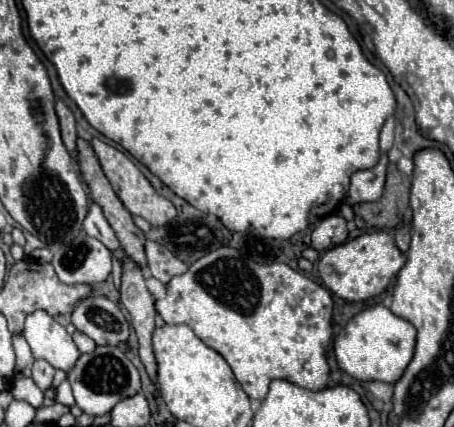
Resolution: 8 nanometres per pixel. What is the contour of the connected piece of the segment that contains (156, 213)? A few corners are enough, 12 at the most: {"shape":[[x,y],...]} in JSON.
{"shape":[[92,139],[104,175],[132,215],[152,227],[176,207],[122,151]]}

